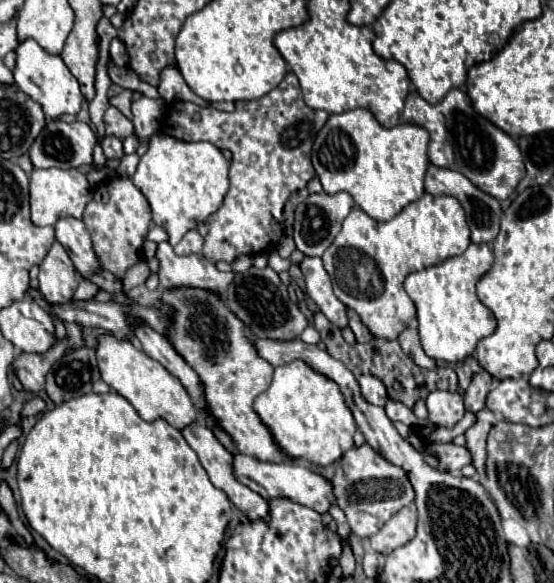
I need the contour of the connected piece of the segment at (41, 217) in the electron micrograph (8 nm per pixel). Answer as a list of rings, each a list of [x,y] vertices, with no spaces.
[[[33,169],[31,173],[31,221],[35,225],[55,225],[63,217],[81,219],[85,205],[91,201],[91,187],[87,177],[77,169]]]

